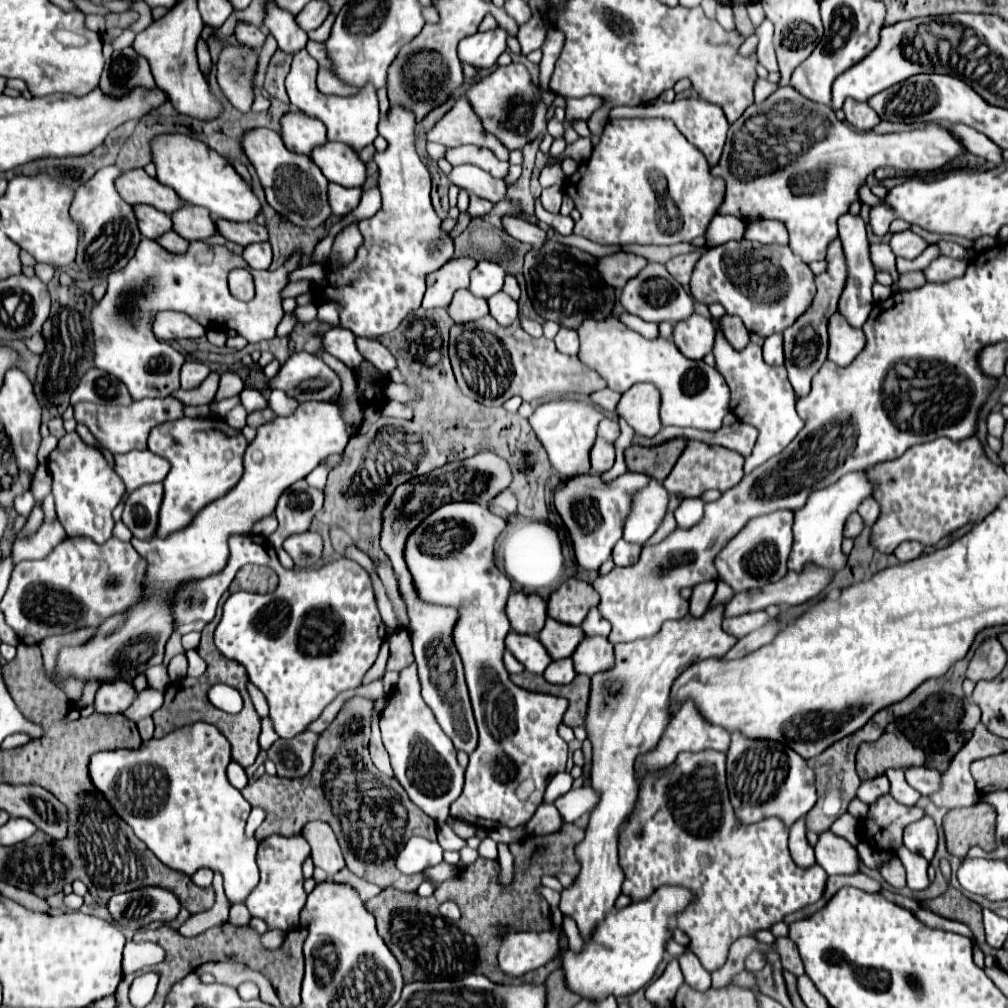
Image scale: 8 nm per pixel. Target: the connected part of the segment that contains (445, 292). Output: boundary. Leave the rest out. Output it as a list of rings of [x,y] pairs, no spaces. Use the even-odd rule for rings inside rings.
[[[451,258],[439,270],[427,274],[427,292],[423,296],[423,308],[447,306],[459,288],[467,288],[469,272],[475,268],[473,258]]]

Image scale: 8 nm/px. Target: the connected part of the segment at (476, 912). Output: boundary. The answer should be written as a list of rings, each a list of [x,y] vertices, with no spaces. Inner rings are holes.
[[[563,824],[557,832],[545,836],[527,836],[521,842],[509,844],[515,858],[515,874],[511,884],[499,882],[499,862],[489,858],[477,858],[465,870],[459,870],[455,878],[441,882],[433,896],[421,898],[413,892],[399,892],[395,888],[385,888],[381,894],[365,902],[365,908],[375,916],[377,930],[385,940],[387,948],[399,960],[403,968],[405,982],[415,980],[453,980],[467,974],[485,974],[491,982],[499,984],[527,984],[527,974],[521,978],[505,976],[497,964],[497,944],[485,944],[495,940],[493,934],[501,934],[503,928],[521,930],[545,930],[551,928],[551,910],[547,900],[537,892],[541,888],[541,876],[559,874],[561,870],[575,876],[579,872],[577,858],[573,854],[575,842],[581,842],[583,830],[575,824]],[[443,900],[453,900],[461,908],[459,920],[445,920],[439,914],[439,904]]]

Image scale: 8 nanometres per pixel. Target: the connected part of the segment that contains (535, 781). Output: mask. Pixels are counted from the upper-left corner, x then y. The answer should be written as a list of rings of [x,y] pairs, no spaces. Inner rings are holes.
[[[449,502],[433,510],[409,536],[405,542],[405,564],[411,572],[415,592],[419,600],[429,604],[451,606],[459,612],[453,630],[453,642],[459,650],[459,656],[465,666],[468,692],[471,694],[471,704],[479,728],[479,744],[469,754],[469,764],[465,770],[465,786],[463,794],[451,804],[451,816],[473,826],[491,830],[499,826],[515,828],[519,824],[527,824],[535,814],[537,806],[543,802],[543,792],[557,772],[565,770],[567,762],[567,742],[557,734],[557,726],[563,720],[567,710],[567,700],[559,696],[529,692],[515,686],[509,680],[509,674],[503,666],[505,652],[505,636],[511,630],[509,618],[505,614],[505,604],[511,592],[509,578],[497,570],[493,544],[495,538],[505,528],[505,520],[489,512],[489,508],[479,506],[475,502]],[[527,782],[527,798],[519,796],[519,786]]]

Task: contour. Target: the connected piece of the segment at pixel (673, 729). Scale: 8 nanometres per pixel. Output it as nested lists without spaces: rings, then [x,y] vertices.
[[[685,702],[685,704],[675,712],[675,716],[671,718],[671,722],[669,722],[667,730],[663,732],[663,738],[659,740],[655,752],[649,752],[649,754],[645,754],[645,756],[639,758],[639,762],[637,762],[637,774],[639,774],[639,778],[643,778],[643,774],[645,774],[647,770],[667,768],[669,764],[675,762],[677,754],[683,752],[683,750],[699,752],[699,750],[705,750],[705,748],[713,748],[713,750],[725,752],[725,750],[729,748],[729,742],[731,742],[729,732],[725,732],[723,728],[713,726],[713,724],[709,724],[707,720],[703,720],[703,716],[701,716],[699,710],[693,706],[693,702]]]

